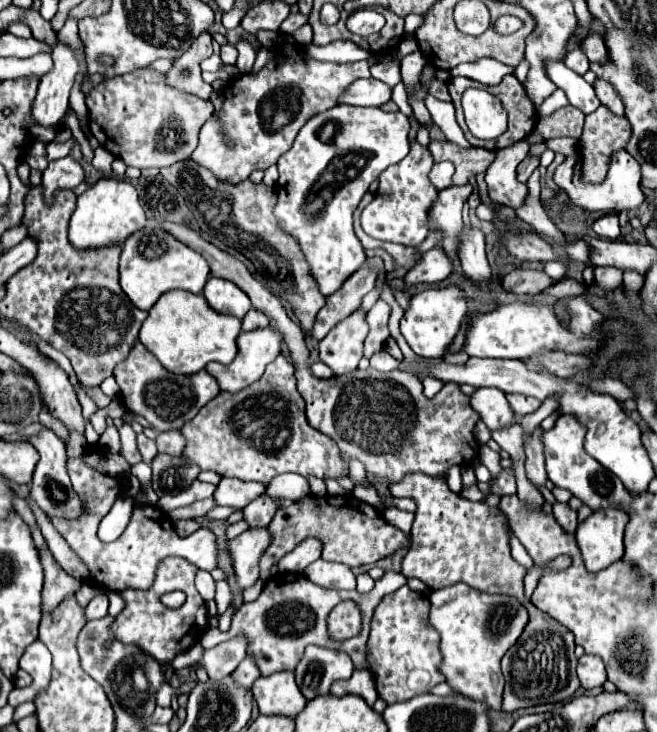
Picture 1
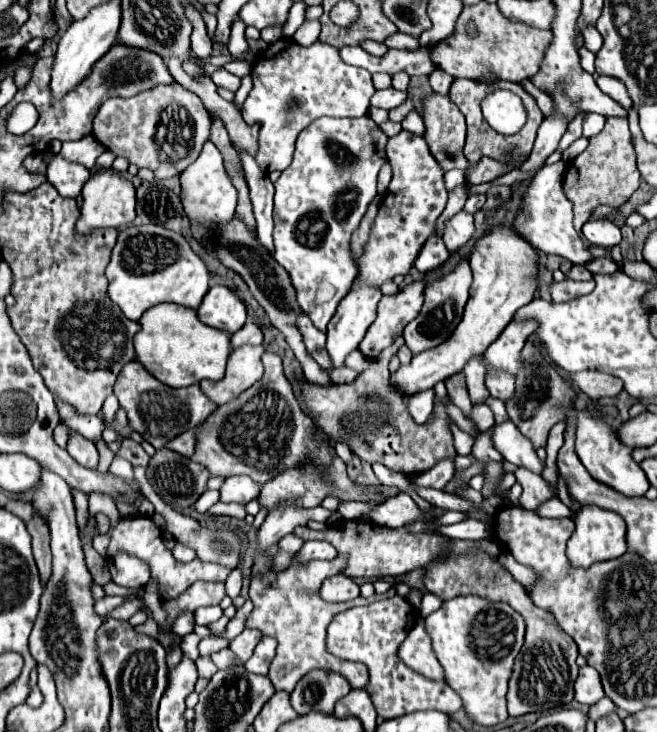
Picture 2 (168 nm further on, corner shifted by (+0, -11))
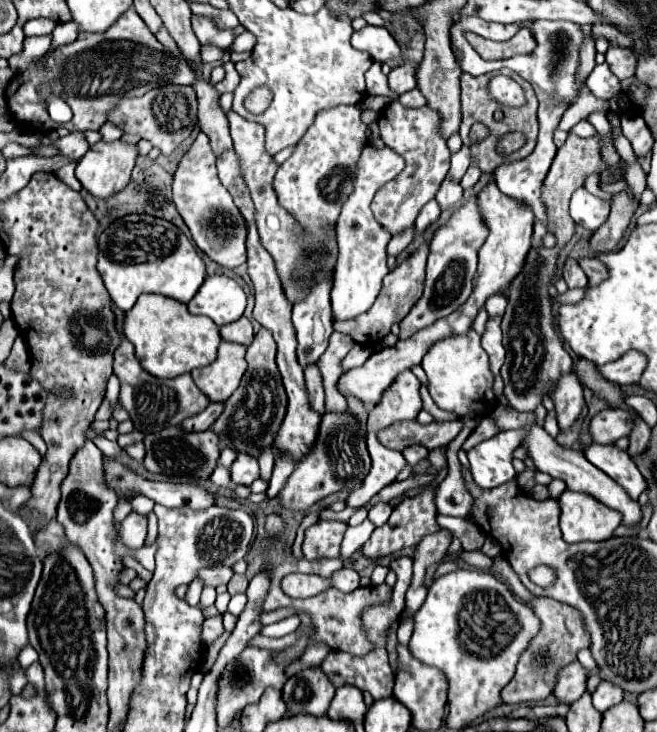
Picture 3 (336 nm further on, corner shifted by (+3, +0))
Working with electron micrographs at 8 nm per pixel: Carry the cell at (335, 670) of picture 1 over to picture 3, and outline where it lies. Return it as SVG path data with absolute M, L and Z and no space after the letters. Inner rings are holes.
M306 668L288 678L282 688L282 700L290 714L324 716L336 688L320 668Z

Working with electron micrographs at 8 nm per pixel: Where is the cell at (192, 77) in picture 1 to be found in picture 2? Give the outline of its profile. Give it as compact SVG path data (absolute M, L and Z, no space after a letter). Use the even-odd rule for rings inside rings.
M183 1L183 3L185 3L187 17L189 17L191 23L193 23L193 33L191 33L191 51L193 51L197 57L209 57L209 55L211 55L211 39L207 37L203 17L199 15L199 11L195 11L195 9L189 5L189 1Z

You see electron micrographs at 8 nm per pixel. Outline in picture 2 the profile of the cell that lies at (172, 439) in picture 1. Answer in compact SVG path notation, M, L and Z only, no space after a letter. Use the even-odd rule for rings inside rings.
M195 429L193 431L185 431L179 437L175 437L171 443L167 443L167 447L183 457L191 457L193 449L195 449Z

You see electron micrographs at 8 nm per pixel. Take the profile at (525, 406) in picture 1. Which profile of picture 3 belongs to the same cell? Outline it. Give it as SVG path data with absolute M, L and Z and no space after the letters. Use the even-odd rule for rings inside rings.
M498 316L494 318L488 318L486 322L486 330L482 334L482 348L486 350L488 358L490 358L490 368L492 372L498 376L500 374L500 368L504 364L504 346L502 346L502 332L500 332L500 320Z

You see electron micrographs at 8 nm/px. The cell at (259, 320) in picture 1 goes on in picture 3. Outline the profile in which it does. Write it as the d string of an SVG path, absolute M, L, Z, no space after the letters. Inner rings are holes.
M242 316L240 320L232 322L232 324L222 326L222 328L220 328L220 336L222 336L222 340L226 340L226 342L236 342L236 344L244 344L244 346L252 344L252 340L254 340L252 324L250 324L250 320L244 318L244 316Z

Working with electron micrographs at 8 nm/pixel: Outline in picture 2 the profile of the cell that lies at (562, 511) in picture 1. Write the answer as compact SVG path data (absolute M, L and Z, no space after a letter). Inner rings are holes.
M557 497L549 499L547 503L543 503L543 505L537 509L537 513L539 513L541 517L567 517L567 519L573 517L571 509L569 509L565 503L561 503Z

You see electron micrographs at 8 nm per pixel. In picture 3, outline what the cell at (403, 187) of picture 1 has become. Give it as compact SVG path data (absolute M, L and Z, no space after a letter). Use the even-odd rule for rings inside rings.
M398 100L388 104L378 118L380 138L406 160L404 172L384 184L372 200L372 212L376 220L380 220L380 224L384 224L384 228L388 228L392 234L398 234L414 224L420 208L436 196L440 182L450 170L450 150L444 136L440 134L440 122L440 114L430 106L406 108Z

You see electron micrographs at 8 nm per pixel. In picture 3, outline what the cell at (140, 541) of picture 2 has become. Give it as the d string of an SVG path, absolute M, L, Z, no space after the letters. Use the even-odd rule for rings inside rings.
M130 512L124 518L124 526L120 526L120 538L126 548L140 548L146 540L146 518L136 516L136 512Z

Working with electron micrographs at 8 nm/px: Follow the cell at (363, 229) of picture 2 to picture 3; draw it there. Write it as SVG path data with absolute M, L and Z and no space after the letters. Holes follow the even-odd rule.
M366 146L356 164L356 178L354 188L348 194L342 212L336 222L336 236L338 236L338 262L334 270L334 286L332 286L332 312L334 320L348 320L366 312L382 286L382 278L388 274L386 266L386 246L390 242L390 232L374 218L370 210L370 202L378 188L386 182L396 178L404 170L404 160L388 146L372 148Z

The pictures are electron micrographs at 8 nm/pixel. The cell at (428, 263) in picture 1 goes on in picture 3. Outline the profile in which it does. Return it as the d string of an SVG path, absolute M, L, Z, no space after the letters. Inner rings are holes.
M432 198L430 202L424 204L424 208L420 210L420 214L418 214L418 218L416 218L416 234L420 234L428 224L436 222L438 216L440 216L440 206L438 206L436 198Z

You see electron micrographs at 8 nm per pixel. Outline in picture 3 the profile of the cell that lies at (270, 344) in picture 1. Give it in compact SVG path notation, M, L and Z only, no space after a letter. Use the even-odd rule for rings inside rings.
M222 342L216 360L206 368L192 372L194 384L210 398L210 402L226 402L232 392L240 386L246 372L246 346Z

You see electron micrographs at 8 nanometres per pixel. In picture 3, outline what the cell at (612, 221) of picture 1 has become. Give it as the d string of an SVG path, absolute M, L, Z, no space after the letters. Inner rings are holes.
M578 188L570 198L572 220L590 232L594 232L600 224L604 224L604 220L608 218L608 212L610 212L610 204L590 194L586 188Z

